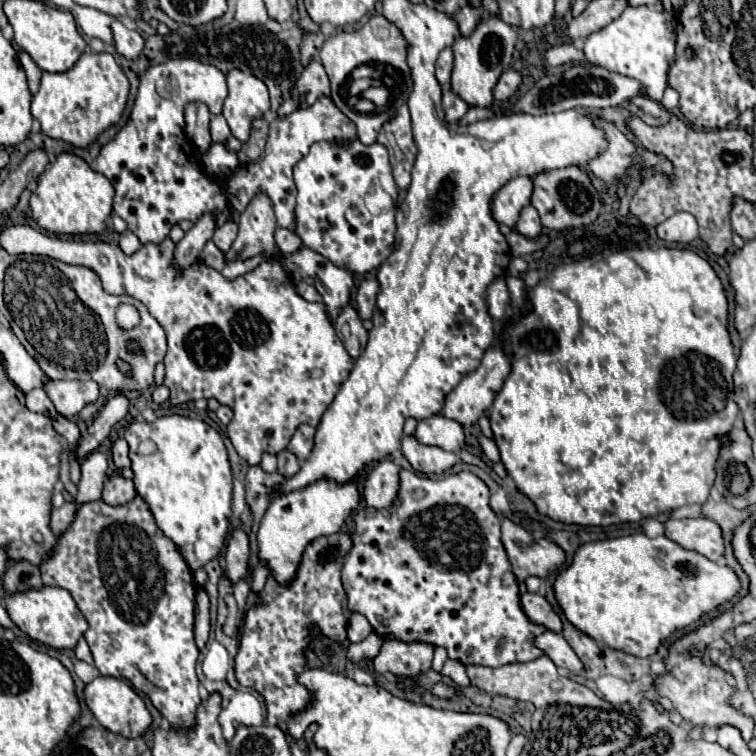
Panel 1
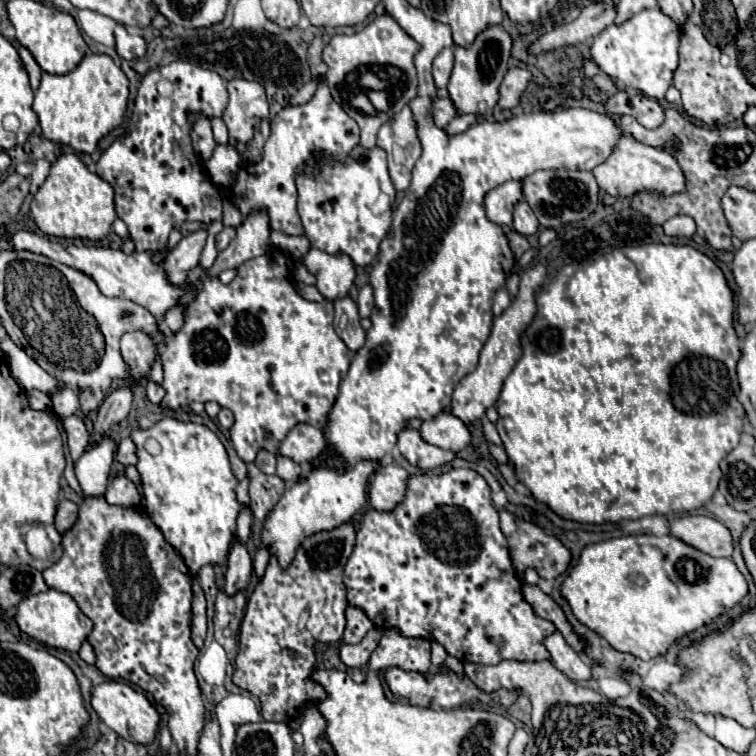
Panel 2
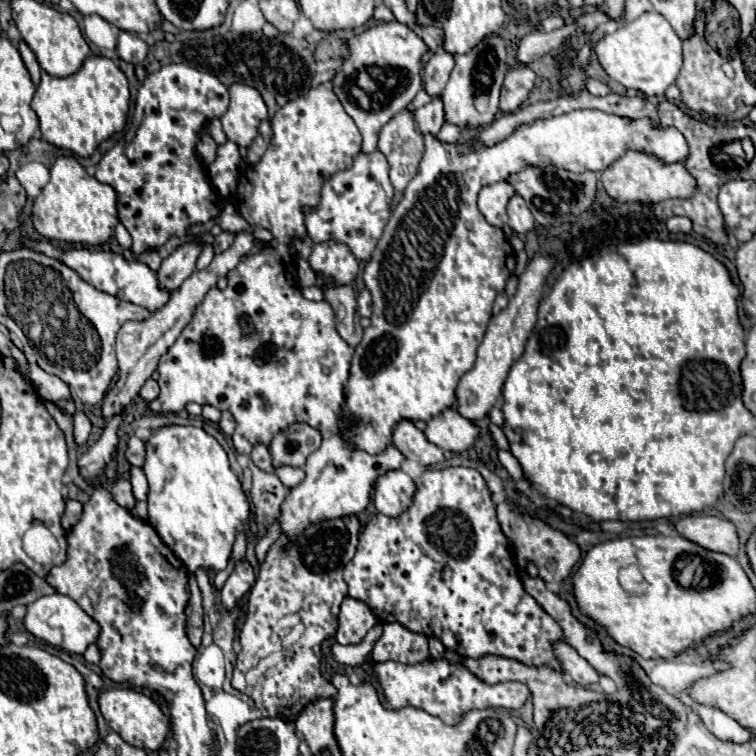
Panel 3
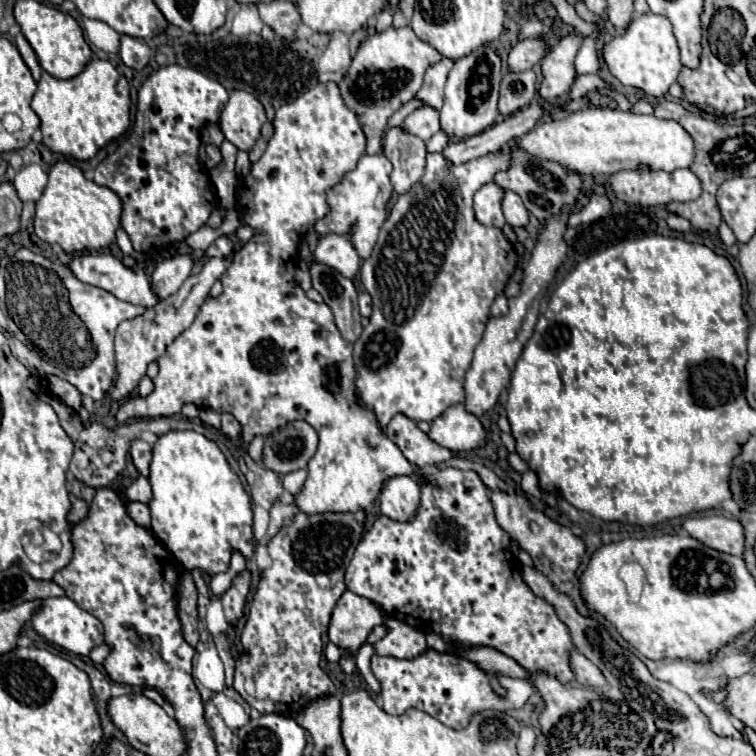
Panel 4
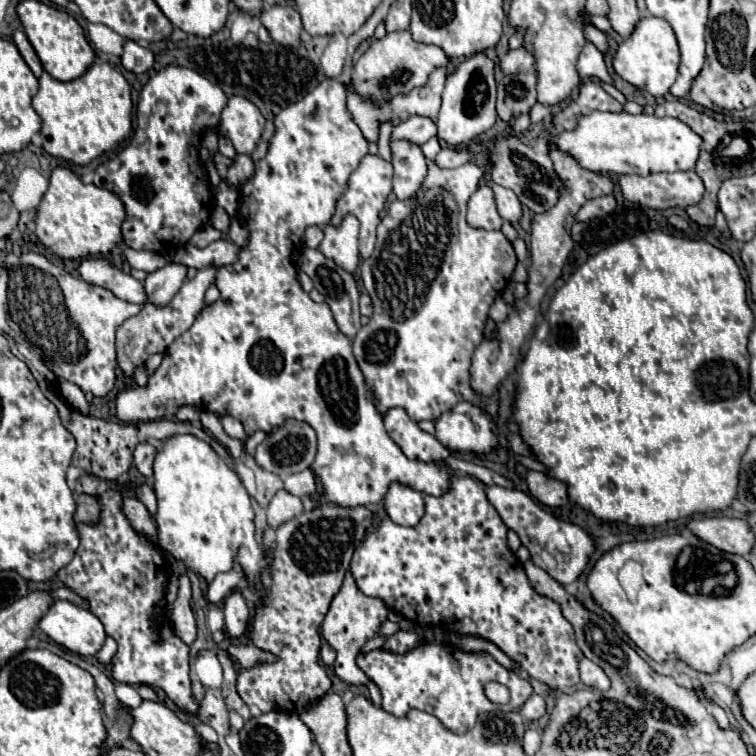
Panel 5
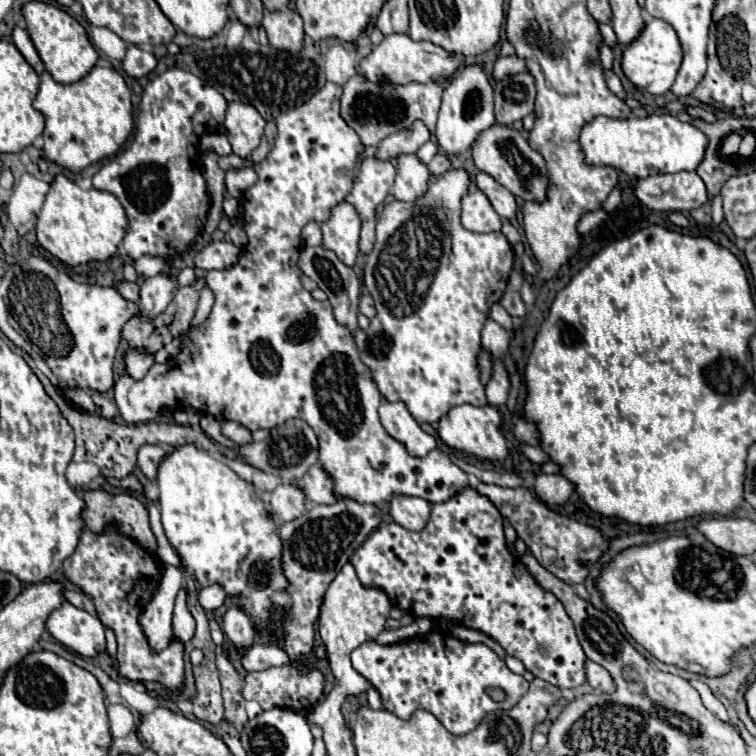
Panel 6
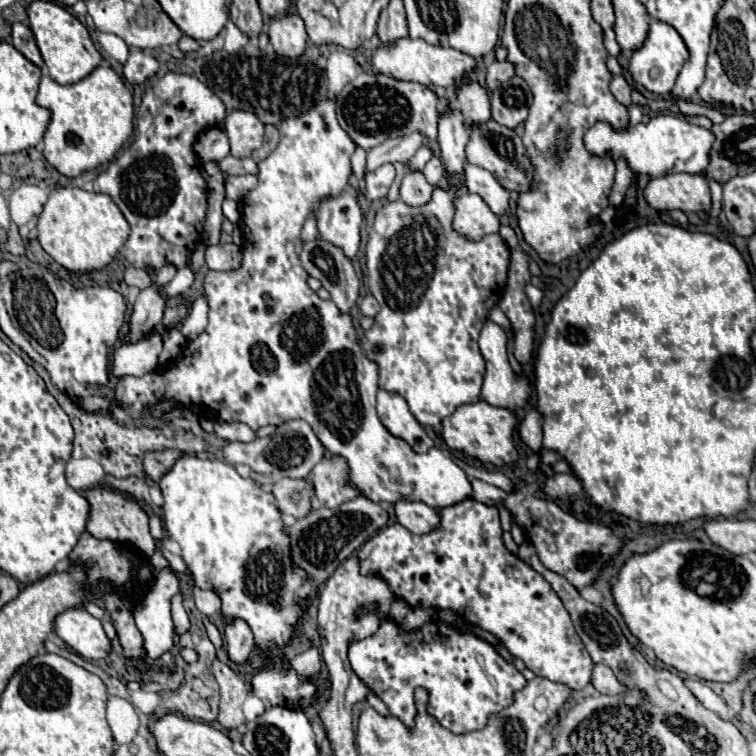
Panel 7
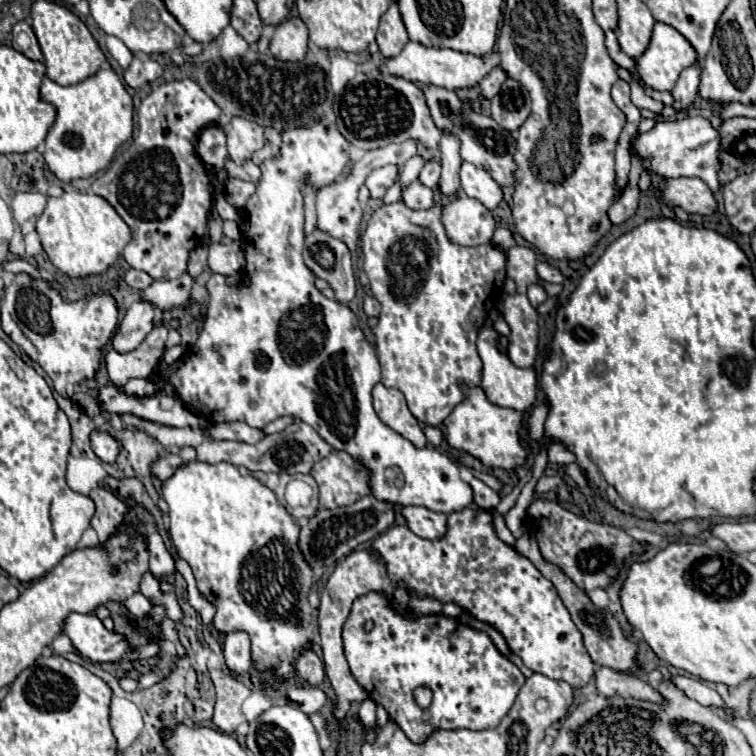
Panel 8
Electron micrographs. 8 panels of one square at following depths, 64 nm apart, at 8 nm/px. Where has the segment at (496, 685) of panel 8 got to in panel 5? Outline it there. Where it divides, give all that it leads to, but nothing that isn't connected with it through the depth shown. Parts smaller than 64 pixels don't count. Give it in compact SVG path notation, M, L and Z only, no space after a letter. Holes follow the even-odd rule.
M422 644L402 656L386 650L374 650L368 654L358 654L358 666L364 674L376 682L382 690L382 708L394 716L406 716L408 710L418 708L436 716L448 730L462 734L470 730L476 718L492 710L516 710L532 696L532 686L518 674L502 668L488 654L464 654L456 648L444 648L440 644ZM496 680L510 690L510 702L500 706L488 700L484 686Z

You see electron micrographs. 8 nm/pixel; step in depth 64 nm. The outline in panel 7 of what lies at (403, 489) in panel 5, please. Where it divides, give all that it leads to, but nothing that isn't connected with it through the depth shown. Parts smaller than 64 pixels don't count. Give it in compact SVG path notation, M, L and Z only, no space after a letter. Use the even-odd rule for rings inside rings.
M396 502L394 504L398 522L412 534L426 534L438 526L438 514L424 502Z

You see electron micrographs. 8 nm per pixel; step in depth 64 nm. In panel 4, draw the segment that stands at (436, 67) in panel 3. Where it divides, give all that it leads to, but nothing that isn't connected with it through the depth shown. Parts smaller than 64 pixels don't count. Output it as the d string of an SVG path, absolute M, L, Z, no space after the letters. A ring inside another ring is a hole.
M442 58L438 62L438 70L434 70L434 76L424 76L424 84L416 94L424 104L434 106L434 108L442 106L444 84L446 84L446 78L448 78L448 72L450 72L452 64L454 62L450 58Z

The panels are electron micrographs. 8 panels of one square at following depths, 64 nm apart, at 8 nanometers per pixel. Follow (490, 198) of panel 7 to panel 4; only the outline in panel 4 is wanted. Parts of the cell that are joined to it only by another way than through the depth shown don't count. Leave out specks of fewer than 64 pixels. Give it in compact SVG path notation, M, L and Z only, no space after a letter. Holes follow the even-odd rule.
M508 190L504 194L504 202L502 202L502 212L504 216L508 218L506 222L512 226L512 228L526 228L528 226L528 210L524 208L520 196L516 196L512 190Z

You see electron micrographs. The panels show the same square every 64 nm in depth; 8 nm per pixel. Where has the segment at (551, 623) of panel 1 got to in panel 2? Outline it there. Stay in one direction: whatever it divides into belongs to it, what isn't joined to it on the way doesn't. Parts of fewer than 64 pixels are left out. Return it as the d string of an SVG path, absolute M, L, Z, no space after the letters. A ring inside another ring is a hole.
M528 584L522 588L522 594L524 594L524 600L536 612L536 616L552 622L576 652L580 652L584 648L584 640L572 632L572 626L566 622L562 608L550 596L546 596L538 586L528 586Z

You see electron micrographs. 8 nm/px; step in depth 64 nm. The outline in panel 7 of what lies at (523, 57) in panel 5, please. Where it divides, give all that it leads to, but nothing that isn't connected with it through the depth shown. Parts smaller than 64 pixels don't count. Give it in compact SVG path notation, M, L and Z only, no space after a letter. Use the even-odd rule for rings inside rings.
M496 60L496 62L492 62L492 64L488 66L486 86L488 86L490 90L494 90L494 88L498 88L502 82L510 80L514 74L516 74L516 66L514 66L512 62L508 62L508 60L498 62L498 60Z

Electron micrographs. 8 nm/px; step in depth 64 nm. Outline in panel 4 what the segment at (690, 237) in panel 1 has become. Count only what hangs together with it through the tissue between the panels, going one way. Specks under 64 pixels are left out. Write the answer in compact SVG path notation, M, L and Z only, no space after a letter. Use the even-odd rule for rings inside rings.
M670 214L670 216L668 216L668 226L670 226L672 230L676 230L676 232L690 232L690 228L692 228L686 218L676 216L676 214Z

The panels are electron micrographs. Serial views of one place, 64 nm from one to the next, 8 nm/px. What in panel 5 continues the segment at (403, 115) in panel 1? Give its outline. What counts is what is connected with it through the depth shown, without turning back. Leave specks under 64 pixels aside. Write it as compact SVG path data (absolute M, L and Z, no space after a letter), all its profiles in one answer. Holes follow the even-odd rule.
M392 140L392 166L394 166L394 194L406 200L416 194L426 176L426 158L418 144L408 144L408 140Z

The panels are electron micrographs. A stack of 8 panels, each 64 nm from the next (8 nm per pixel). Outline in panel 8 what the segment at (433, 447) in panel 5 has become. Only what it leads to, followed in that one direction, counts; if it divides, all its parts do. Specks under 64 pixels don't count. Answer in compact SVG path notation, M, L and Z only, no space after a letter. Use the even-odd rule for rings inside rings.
M376 384L372 396L374 396L374 410L376 410L378 418L388 428L398 432L406 440L410 440L416 448L426 448L428 446L428 440L426 440L418 420L408 410L406 400L404 400L400 390L386 388L384 384Z

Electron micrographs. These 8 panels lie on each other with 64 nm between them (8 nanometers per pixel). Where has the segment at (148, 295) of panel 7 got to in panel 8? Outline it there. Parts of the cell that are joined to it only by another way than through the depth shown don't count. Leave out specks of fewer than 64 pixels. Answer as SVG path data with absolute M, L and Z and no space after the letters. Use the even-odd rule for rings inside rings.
M136 300L124 320L120 322L120 328L116 330L114 338L112 338L112 346L118 352L130 352L134 350L146 336L148 332L156 326L156 320L160 320L160 310L152 308L152 304L148 304L148 300Z

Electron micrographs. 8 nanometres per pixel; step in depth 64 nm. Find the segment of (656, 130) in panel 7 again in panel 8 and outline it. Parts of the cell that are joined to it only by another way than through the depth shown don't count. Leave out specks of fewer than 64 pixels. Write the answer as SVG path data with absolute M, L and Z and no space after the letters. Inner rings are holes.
M702 116L682 118L682 120L658 118L652 130L634 134L632 142L630 142L630 152L640 156L644 170L648 170L656 176L662 176L662 178L678 178L678 176L700 178L710 186L710 190L714 194L720 190L718 148L720 148L720 136L710 126L710 122L704 120Z

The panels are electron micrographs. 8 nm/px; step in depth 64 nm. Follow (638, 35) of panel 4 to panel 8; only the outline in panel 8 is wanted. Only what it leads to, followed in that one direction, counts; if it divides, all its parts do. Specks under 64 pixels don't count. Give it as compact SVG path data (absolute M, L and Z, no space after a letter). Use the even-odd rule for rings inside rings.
M656 22L646 52L636 58L636 74L648 88L658 90L658 92L666 92L666 90L670 92L674 88L676 80L678 80L678 74L686 66L694 64L694 60L696 60L696 52L690 46L690 42L678 30L674 30L672 26Z

